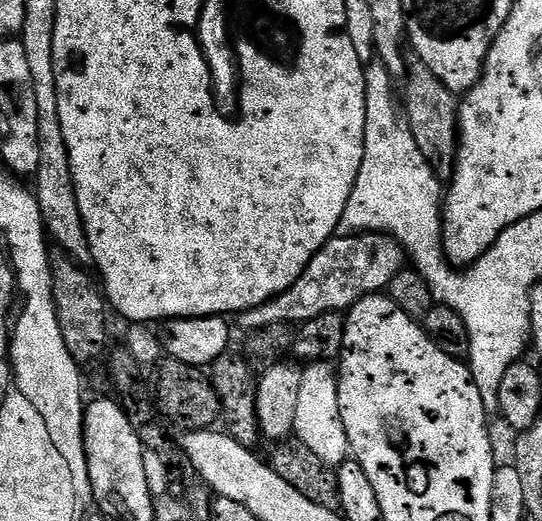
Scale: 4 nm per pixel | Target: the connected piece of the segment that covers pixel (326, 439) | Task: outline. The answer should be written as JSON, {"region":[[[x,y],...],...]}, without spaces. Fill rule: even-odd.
{"region":[[[331,361],[313,362],[303,367],[302,389],[298,396],[298,416],[296,417],[295,437],[318,460],[328,466],[338,468],[343,462],[349,461],[350,451],[346,428],[342,428],[340,409],[338,408],[338,370]]]}

